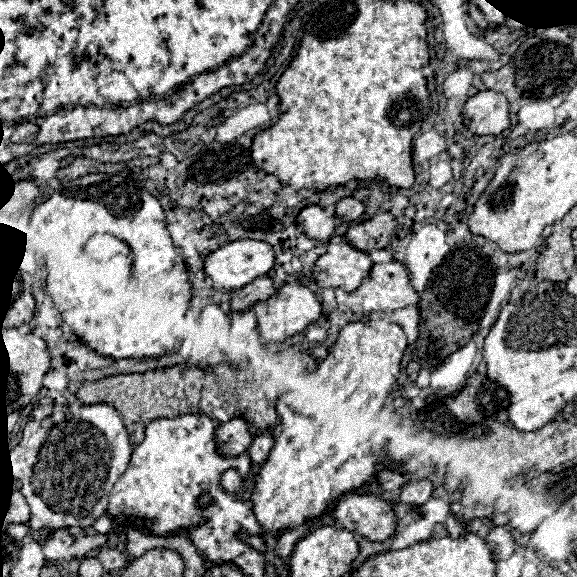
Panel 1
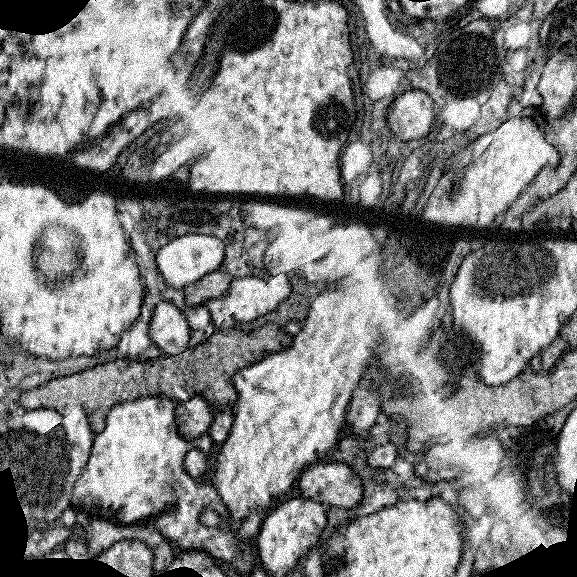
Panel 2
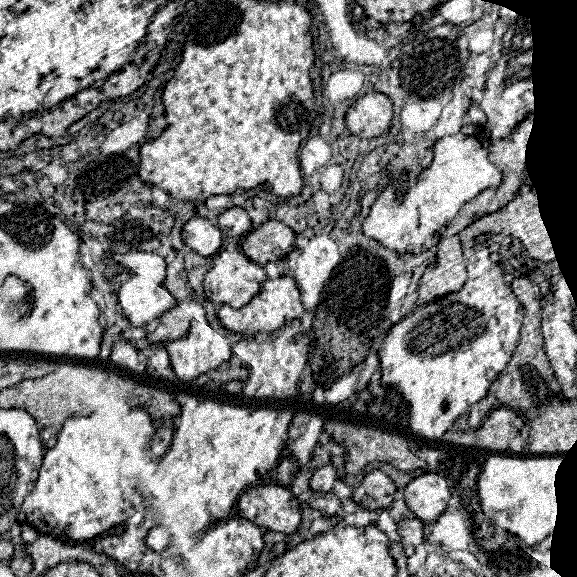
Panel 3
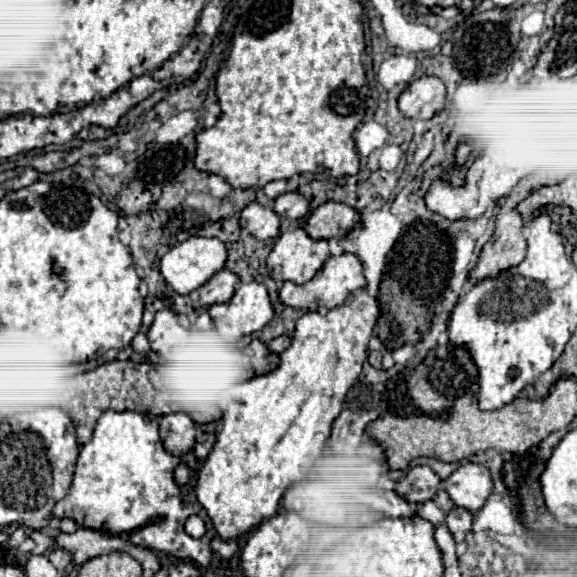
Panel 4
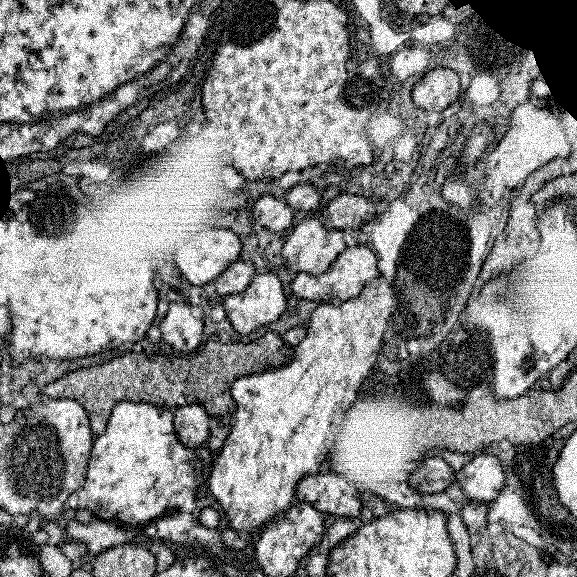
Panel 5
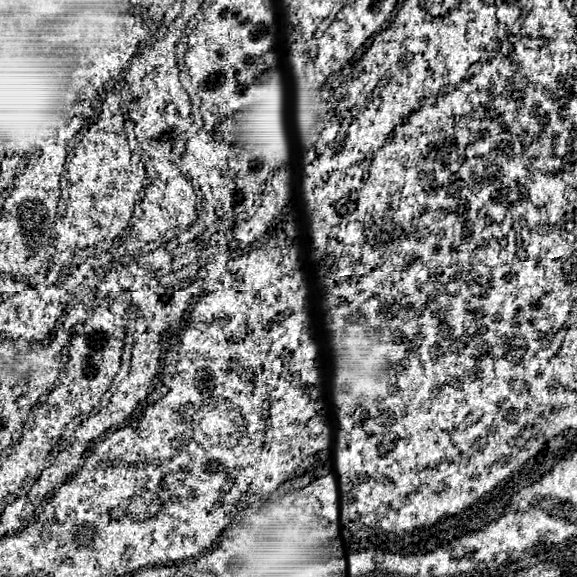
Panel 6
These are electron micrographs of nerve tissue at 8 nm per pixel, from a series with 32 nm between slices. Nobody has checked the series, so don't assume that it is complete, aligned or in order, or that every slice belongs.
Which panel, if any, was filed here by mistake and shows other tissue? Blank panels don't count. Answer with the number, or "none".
6

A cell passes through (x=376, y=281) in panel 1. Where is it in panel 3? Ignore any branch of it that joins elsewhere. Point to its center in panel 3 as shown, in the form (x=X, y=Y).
(x=279, y=301)

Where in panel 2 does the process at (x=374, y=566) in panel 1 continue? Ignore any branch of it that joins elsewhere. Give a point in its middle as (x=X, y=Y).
(x=378, y=569)

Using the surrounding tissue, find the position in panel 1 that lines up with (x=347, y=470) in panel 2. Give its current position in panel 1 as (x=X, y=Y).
(x=382, y=503)

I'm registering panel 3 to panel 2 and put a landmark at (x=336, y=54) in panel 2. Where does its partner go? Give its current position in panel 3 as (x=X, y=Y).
(x=298, y=55)

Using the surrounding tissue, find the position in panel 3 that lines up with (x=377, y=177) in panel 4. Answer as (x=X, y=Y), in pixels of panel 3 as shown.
(x=319, y=197)

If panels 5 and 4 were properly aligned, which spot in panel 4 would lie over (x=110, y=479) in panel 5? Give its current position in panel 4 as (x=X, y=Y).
(x=96, y=487)

